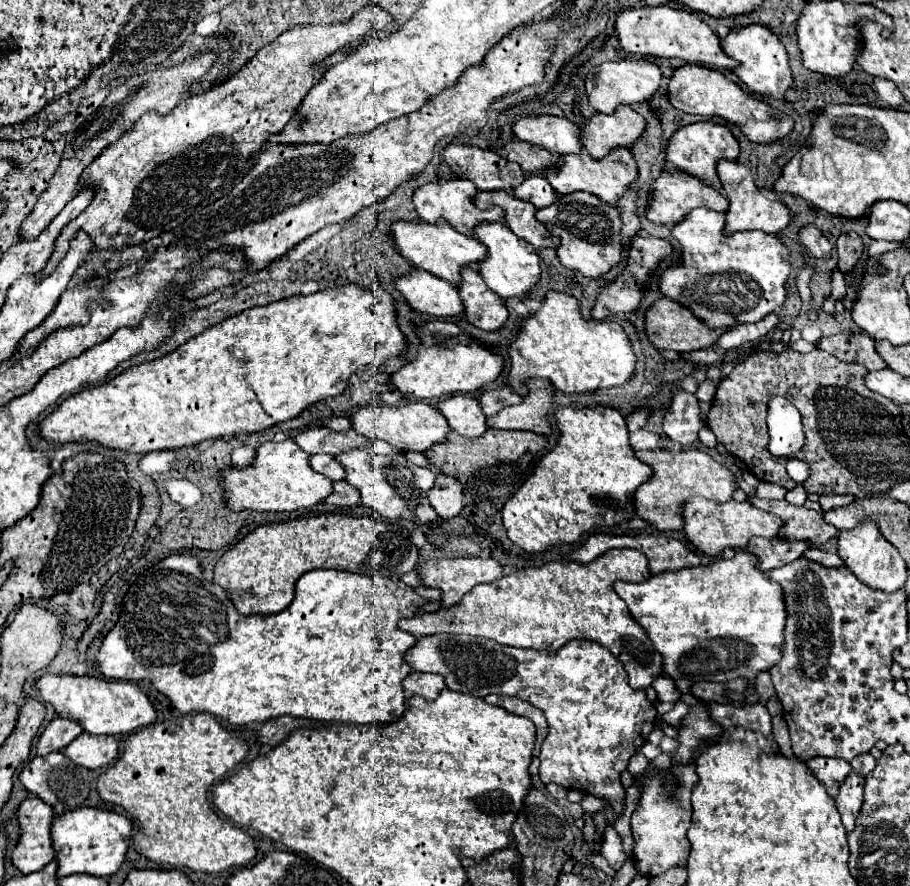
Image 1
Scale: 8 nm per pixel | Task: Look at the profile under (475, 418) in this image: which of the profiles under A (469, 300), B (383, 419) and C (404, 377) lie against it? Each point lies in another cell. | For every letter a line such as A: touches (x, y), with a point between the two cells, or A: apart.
A: apart
B: touches (444, 417)
C: touches (458, 394)

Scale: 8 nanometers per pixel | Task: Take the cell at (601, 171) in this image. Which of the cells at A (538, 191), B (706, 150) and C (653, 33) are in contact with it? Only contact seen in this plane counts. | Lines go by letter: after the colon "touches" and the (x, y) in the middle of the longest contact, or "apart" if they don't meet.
A: touches (551, 185)
B: apart
C: apart

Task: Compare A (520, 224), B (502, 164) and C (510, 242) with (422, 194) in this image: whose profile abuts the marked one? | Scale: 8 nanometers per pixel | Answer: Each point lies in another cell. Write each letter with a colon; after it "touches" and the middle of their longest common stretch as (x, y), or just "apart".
A: touches (489, 208)
B: touches (470, 181)
C: touches (485, 222)

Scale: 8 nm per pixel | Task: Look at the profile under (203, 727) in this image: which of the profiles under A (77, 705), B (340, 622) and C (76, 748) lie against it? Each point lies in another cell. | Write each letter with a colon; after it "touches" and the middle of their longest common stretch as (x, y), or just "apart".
A: touches (141, 728)
B: touches (201, 712)
C: touches (115, 761)

